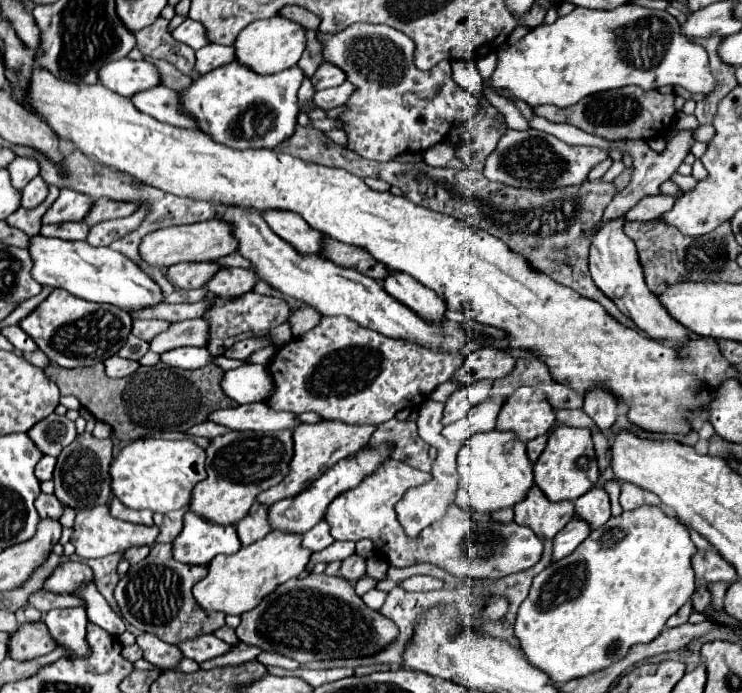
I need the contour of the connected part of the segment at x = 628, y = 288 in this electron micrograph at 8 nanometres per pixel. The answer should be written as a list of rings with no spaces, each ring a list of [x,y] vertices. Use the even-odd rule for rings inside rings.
[[[623,219],[611,221],[593,235],[593,243],[589,249],[589,271],[593,283],[619,307],[623,315],[635,321],[635,325],[645,331],[651,339],[661,339],[673,345],[683,345],[687,341],[687,329],[683,325],[671,321],[667,311],[659,305],[657,297],[647,289],[643,281],[643,271],[635,253],[635,245],[623,233]]]

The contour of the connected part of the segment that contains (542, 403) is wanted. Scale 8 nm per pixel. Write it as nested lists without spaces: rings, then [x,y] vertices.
[[[519,387],[503,405],[497,429],[515,431],[521,441],[545,435],[555,425],[555,411],[541,389]]]

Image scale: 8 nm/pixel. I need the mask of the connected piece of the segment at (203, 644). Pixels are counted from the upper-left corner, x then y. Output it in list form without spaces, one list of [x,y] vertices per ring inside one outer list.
[[[203,635],[203,637],[197,637],[193,641],[187,641],[187,643],[181,643],[181,653],[197,663],[203,663],[207,659],[213,659],[213,657],[219,657],[223,653],[227,653],[231,647],[217,639],[215,635]]]

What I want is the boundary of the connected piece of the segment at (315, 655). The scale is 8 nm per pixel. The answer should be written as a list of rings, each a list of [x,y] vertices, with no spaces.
[[[309,575],[305,579],[291,579],[279,585],[279,589],[269,593],[255,609],[241,615],[241,623],[235,631],[243,643],[255,645],[263,651],[283,653],[297,659],[301,665],[319,659],[347,659],[371,655],[387,647],[399,633],[393,621],[383,617],[379,611],[369,609],[363,599],[355,595],[355,589],[351,583],[347,583],[347,579],[327,575]]]

